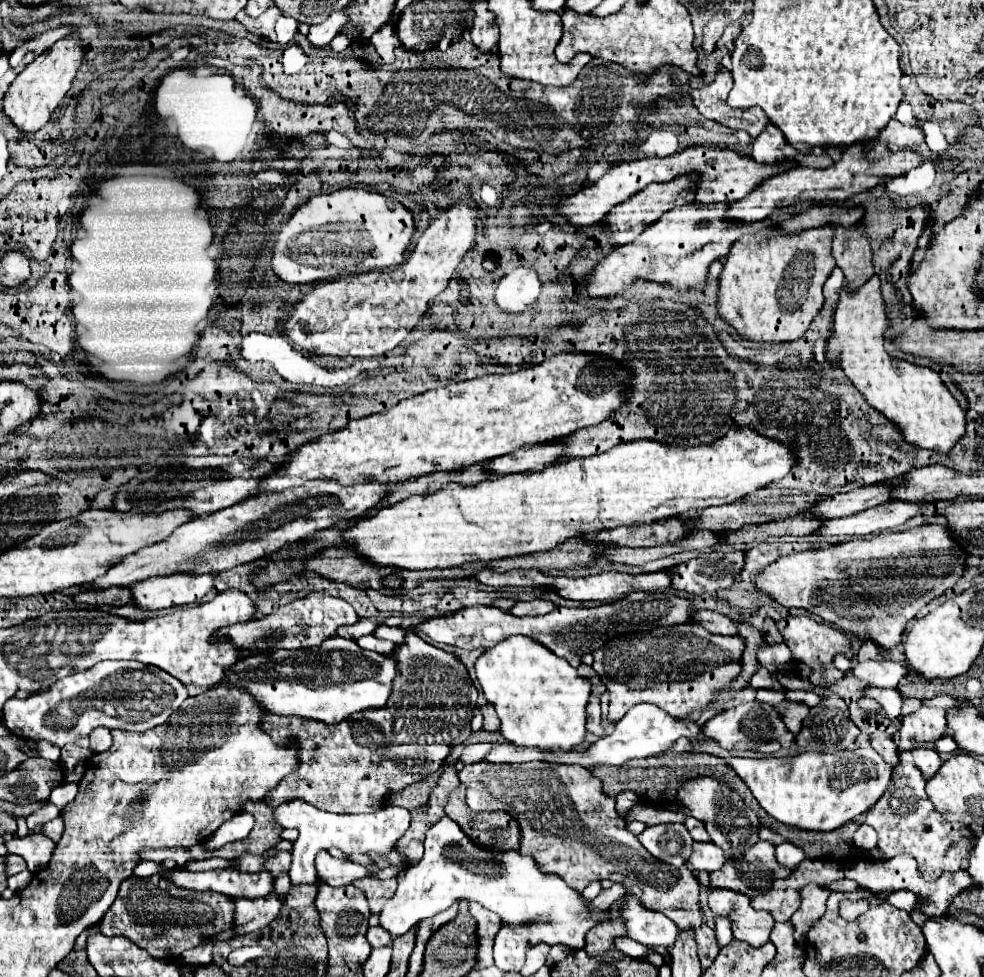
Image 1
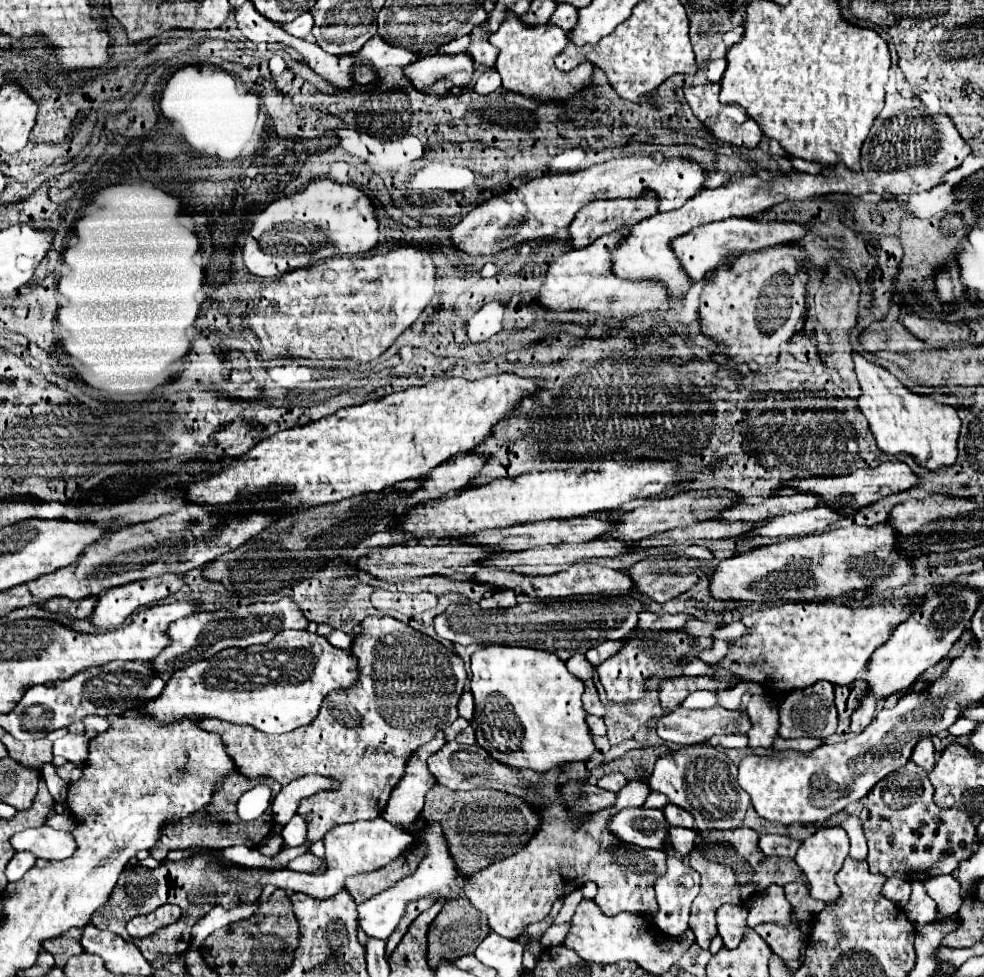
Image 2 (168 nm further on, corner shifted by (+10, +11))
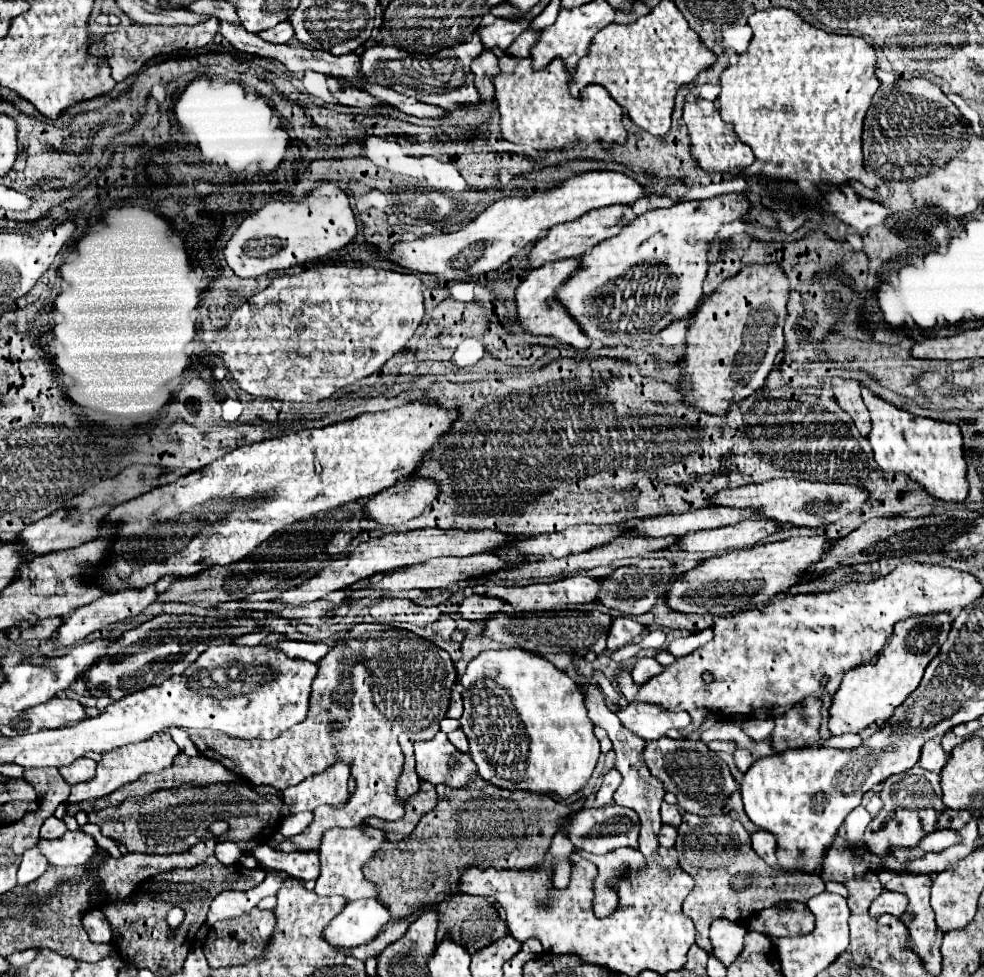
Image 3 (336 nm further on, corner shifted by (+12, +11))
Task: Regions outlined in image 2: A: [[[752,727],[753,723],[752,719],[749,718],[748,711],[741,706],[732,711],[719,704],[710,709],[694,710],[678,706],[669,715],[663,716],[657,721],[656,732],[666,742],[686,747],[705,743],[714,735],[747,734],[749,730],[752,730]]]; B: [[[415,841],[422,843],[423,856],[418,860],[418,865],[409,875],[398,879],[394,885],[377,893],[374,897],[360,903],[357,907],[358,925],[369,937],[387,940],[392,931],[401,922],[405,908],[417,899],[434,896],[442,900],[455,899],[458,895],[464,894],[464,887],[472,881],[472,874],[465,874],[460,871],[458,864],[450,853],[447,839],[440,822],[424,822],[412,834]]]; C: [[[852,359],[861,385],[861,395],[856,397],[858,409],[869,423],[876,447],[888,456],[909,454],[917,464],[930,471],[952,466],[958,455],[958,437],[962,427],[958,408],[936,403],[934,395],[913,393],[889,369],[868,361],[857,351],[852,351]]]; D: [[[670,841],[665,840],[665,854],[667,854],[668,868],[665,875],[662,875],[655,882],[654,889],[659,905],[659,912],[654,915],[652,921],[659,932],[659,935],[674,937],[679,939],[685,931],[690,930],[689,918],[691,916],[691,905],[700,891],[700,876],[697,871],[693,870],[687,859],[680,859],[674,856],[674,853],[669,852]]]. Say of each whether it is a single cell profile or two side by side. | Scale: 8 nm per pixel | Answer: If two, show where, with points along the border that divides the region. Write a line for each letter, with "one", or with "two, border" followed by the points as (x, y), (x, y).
A: one
B: one
C: one
D: one

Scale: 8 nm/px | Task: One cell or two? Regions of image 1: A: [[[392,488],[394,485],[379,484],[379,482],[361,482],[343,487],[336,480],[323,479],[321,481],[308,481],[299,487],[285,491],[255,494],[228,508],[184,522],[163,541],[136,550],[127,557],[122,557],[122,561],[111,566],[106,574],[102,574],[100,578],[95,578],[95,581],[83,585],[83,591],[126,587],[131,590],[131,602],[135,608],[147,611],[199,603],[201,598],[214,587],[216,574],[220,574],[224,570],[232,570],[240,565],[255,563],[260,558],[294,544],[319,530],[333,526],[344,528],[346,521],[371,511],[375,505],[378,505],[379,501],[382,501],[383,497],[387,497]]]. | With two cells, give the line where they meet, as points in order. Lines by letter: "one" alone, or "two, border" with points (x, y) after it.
A: two, border (214, 575), (179, 572), (154, 575), (135, 583), (130, 589)

